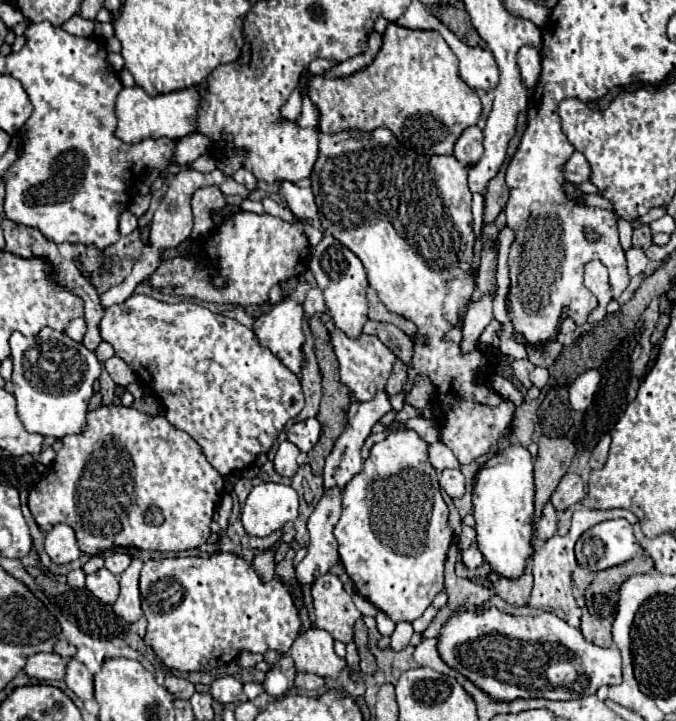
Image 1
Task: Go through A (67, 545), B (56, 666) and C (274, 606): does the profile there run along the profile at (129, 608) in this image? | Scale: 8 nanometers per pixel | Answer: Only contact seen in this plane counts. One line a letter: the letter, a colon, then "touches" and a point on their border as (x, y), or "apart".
A: apart
B: apart
C: touches (139, 589)

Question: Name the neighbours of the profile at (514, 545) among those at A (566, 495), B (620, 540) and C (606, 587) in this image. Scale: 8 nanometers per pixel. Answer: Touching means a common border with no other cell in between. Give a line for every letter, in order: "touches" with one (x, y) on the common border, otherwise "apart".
A: apart
B: apart
C: apart

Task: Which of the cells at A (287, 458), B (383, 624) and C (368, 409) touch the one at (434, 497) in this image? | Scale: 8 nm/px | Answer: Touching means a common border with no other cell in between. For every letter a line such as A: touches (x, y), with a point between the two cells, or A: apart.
A: apart
B: touches (387, 615)
C: touches (353, 476)

